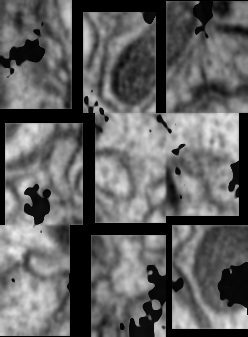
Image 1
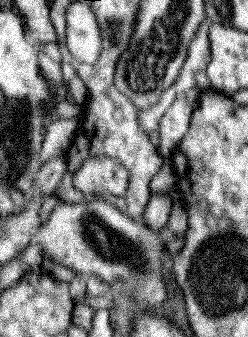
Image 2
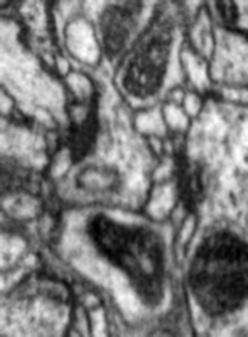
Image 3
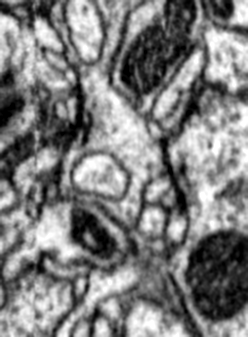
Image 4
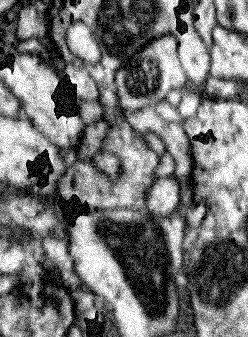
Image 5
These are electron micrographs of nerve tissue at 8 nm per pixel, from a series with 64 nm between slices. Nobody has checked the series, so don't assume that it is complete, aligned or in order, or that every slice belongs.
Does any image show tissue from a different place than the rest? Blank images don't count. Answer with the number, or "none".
none

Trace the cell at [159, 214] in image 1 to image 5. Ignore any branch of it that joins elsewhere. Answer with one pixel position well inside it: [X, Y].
[164, 197]

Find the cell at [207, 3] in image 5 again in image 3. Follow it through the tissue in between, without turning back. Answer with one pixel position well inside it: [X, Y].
[201, 32]

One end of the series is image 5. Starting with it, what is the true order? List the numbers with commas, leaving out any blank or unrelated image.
5, 3, 2, 4, 1

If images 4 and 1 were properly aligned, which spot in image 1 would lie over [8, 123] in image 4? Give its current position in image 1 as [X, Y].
[12, 134]

